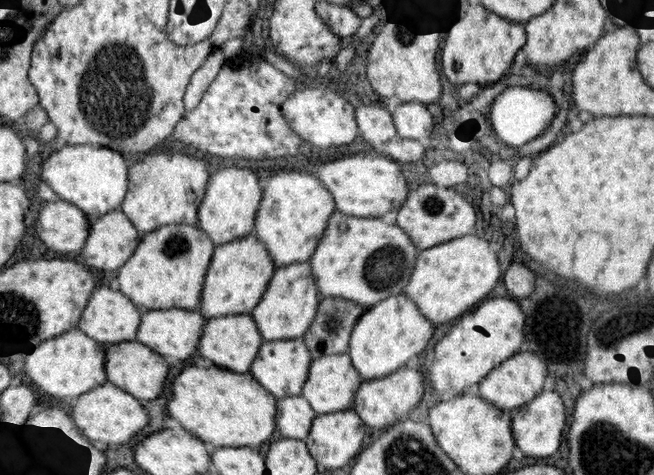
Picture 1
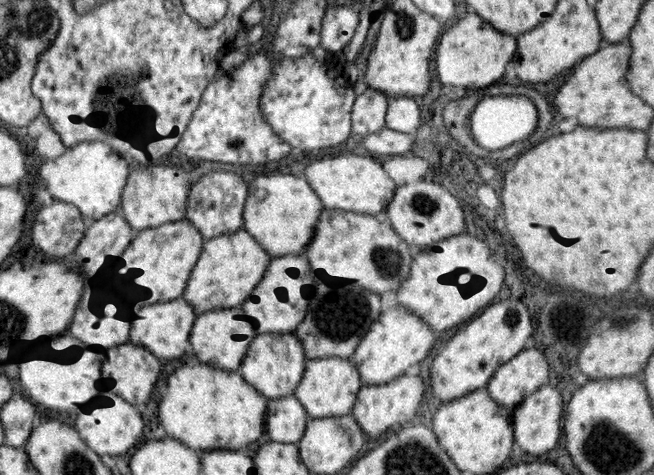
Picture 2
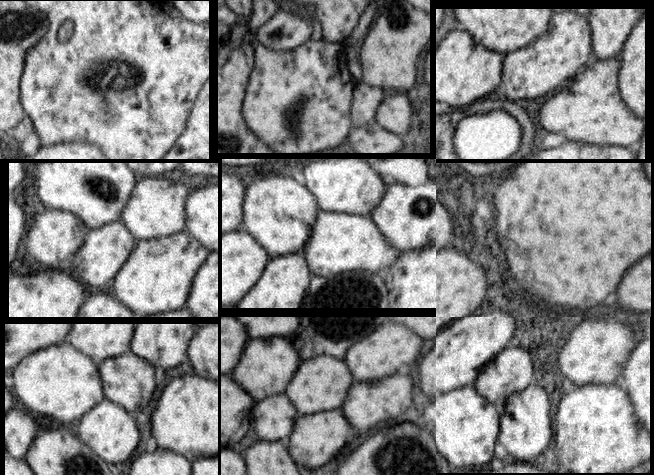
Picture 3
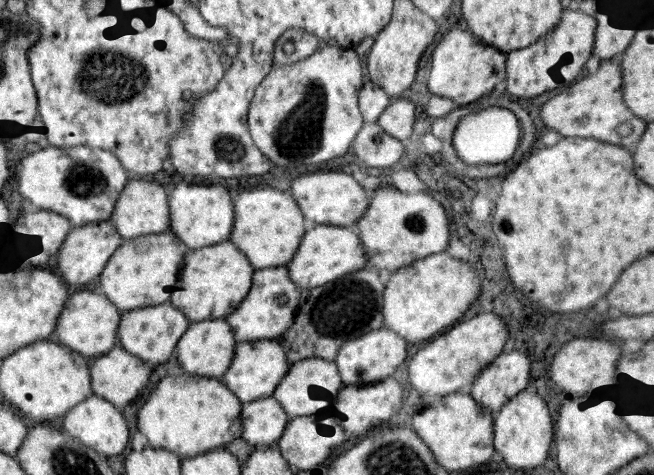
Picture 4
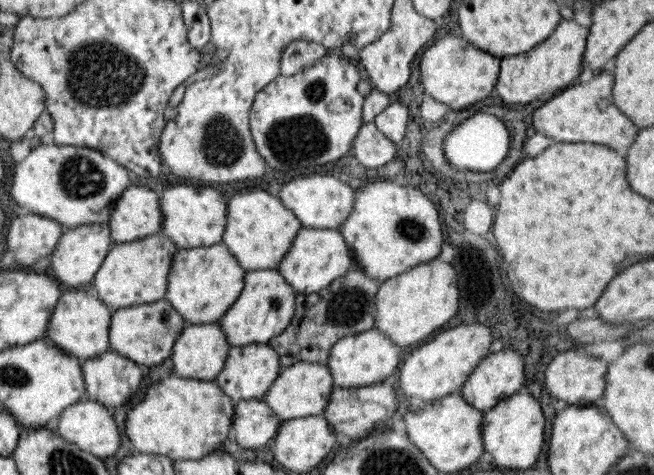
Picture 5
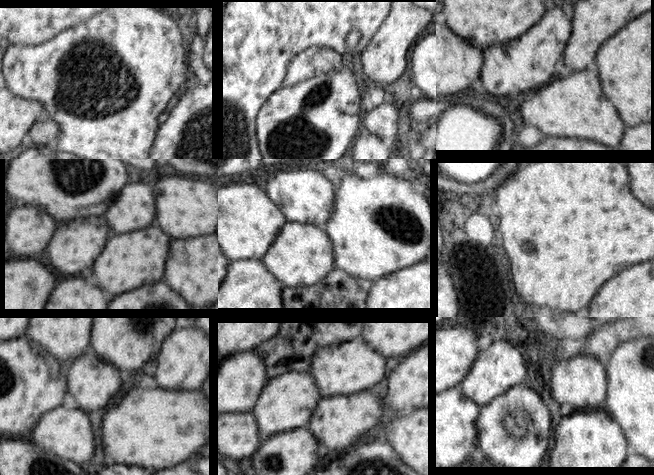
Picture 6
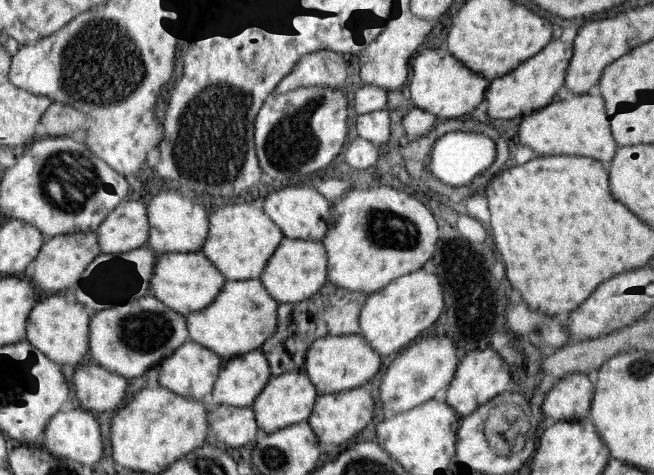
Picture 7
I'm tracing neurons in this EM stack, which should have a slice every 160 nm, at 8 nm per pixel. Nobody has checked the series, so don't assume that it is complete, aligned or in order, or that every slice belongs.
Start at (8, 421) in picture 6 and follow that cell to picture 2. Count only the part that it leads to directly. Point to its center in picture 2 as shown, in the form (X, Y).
(65, 375)

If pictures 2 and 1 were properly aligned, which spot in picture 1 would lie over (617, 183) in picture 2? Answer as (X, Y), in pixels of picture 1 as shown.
(626, 185)

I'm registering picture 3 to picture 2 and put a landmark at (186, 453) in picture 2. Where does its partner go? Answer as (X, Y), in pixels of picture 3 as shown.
(185, 458)

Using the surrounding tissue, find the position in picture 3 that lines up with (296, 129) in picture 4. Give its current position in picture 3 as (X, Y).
(289, 123)

